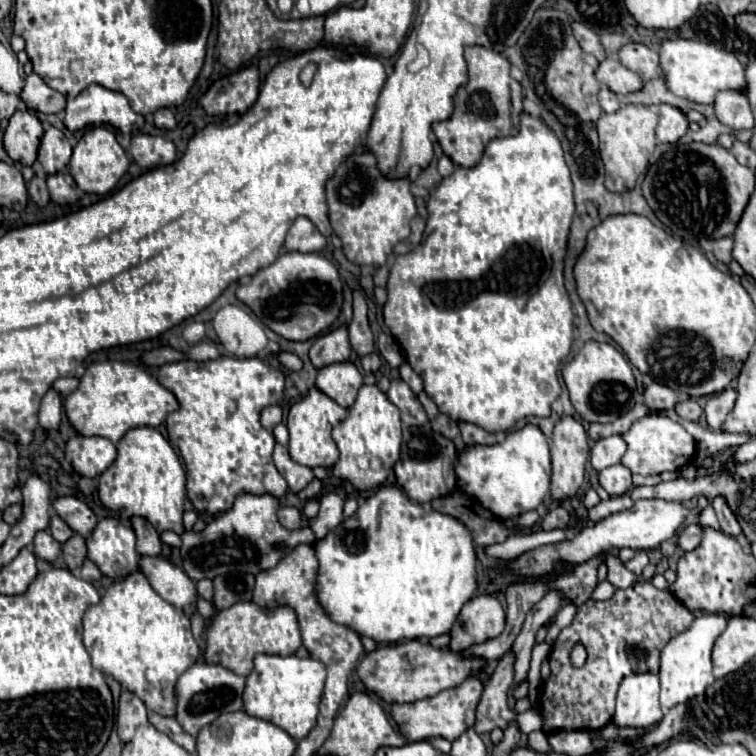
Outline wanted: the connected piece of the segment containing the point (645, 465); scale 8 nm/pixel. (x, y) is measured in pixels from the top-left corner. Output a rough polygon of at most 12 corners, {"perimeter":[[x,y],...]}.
{"perimeter":[[646,416],[622,434],[634,474],[678,470],[694,438],[668,416]]}

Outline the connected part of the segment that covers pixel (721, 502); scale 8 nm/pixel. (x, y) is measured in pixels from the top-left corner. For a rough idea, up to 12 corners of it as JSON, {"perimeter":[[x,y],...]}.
{"perimeter":[[714,498],[720,530],[730,536],[742,534],[736,516],[724,498]]}

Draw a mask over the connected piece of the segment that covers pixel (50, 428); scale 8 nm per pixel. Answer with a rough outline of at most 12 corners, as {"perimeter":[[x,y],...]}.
{"perimeter":[[48,390],[40,402],[38,418],[46,432],[60,426],[62,400]]}

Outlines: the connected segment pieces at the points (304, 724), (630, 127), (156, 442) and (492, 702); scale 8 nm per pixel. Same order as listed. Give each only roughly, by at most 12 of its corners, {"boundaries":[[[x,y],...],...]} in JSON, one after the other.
{"boundaries":[[[258,654],[244,710],[302,740],[326,666]],[[626,104],[596,122],[606,186],[634,188],[658,114]],[[132,428],[100,502],[184,532],[186,472],[154,428]],[[508,650],[476,708],[474,730],[506,728],[514,650]]]}

